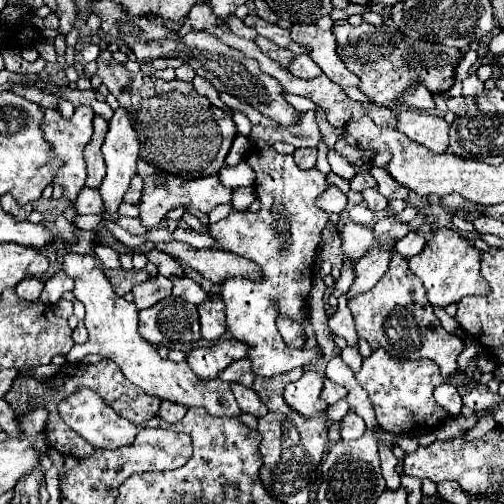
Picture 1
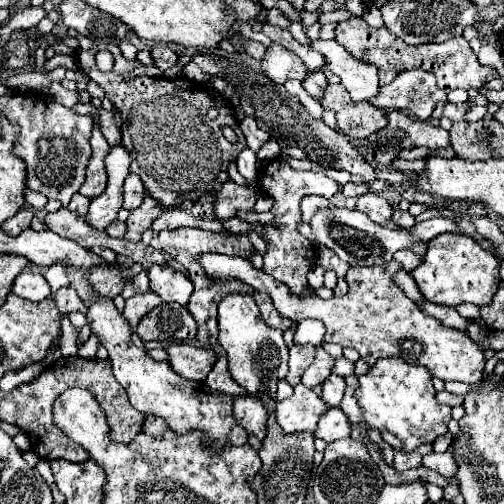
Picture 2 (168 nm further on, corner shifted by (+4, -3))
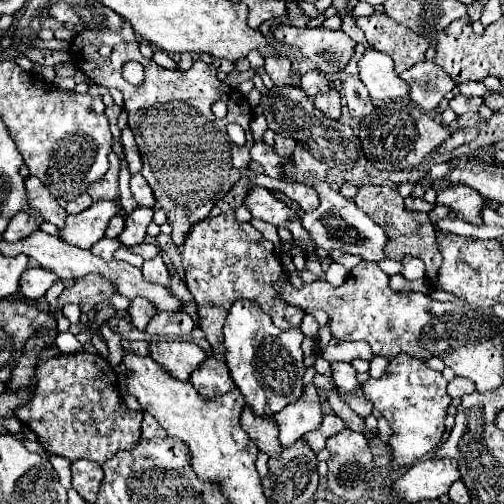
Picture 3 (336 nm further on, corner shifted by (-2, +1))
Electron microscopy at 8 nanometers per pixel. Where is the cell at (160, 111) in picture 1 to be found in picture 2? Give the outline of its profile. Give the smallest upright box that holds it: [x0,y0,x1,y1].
[76,44,245,208]

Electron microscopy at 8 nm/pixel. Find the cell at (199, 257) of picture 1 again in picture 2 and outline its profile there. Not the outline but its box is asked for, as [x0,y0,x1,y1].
[197,252,485,384]

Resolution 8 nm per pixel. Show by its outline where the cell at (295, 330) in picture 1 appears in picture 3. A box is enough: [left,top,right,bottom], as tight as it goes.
[183,210,303,348]

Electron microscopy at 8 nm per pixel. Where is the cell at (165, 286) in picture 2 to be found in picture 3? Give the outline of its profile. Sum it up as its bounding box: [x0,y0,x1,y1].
[141,256,169,286]

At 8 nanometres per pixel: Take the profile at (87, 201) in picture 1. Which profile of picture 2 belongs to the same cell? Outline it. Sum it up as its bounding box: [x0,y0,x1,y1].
[67,192,91,216]

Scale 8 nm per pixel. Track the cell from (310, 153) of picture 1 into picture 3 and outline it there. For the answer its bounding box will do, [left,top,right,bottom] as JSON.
[275,134,295,154]

